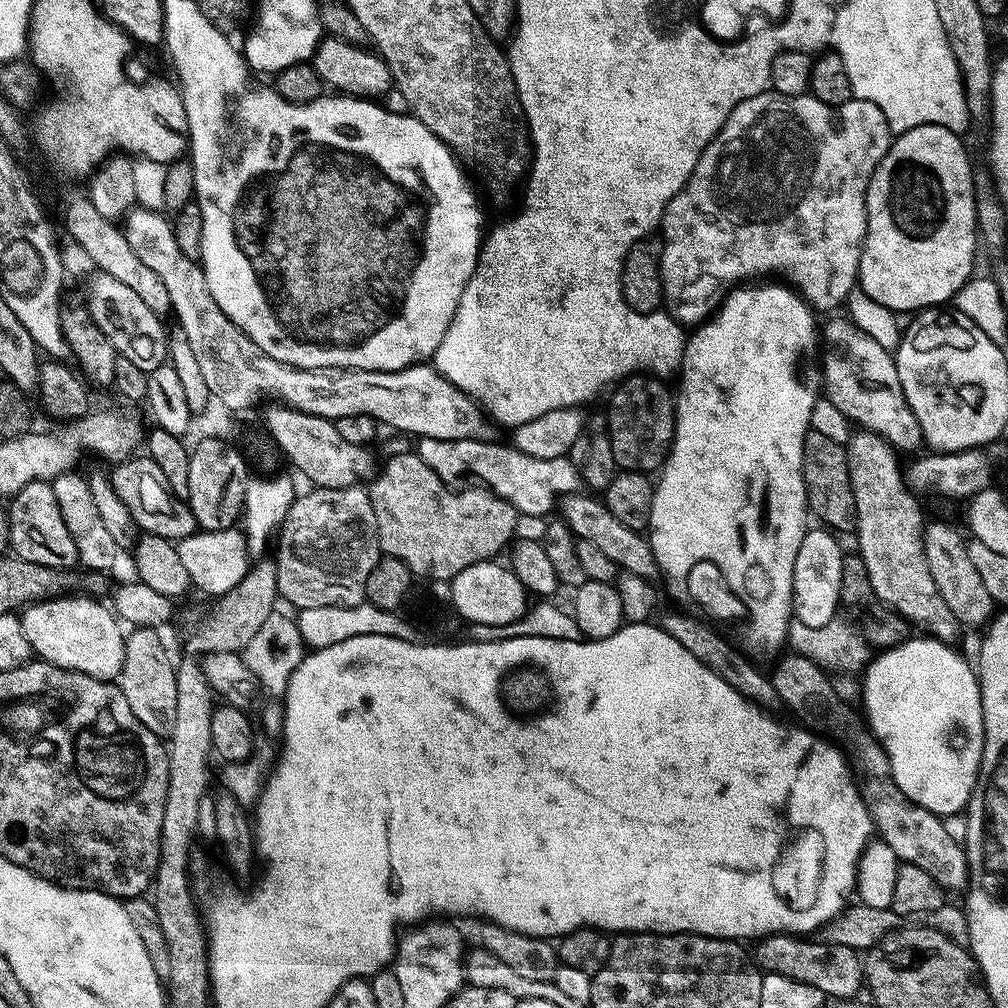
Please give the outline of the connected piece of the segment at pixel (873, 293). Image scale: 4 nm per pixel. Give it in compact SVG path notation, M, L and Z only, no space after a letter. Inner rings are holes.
M927 124L926 126L914 126L910 130L899 133L888 147L888 152L878 162L874 174L868 183L866 190L866 234L864 245L860 251L860 274L858 287L874 302L886 306L890 311L897 314L915 314L925 308L944 306L953 299L956 292L962 290L965 283L974 276L972 267L976 264L976 244L978 248L978 225L976 222L976 181L974 179L974 167L968 161L968 152L957 133L946 130L946 126Z

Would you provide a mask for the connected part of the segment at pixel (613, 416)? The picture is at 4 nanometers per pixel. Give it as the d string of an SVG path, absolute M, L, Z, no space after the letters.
M633 374L615 385L616 393L606 411L606 427L617 469L652 474L664 467L676 433L674 392L664 384L655 374Z

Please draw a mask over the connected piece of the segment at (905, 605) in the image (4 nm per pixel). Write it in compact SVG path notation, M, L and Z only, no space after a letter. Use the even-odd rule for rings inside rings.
M860 430L846 445L850 486L856 503L854 537L858 555L866 562L870 586L880 601L903 616L909 625L918 627L935 639L956 642L962 631L960 619L946 606L946 598L938 594L938 586L930 574L924 549L926 519L917 497L905 480L897 449L877 432Z

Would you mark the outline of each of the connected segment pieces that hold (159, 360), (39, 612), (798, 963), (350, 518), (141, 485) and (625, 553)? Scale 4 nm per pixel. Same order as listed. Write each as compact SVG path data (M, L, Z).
M97 271L95 275L92 280L93 300L90 300L90 304L98 326L104 331L106 338L110 338L123 359L132 360L134 366L151 374L165 363L169 355L169 337L166 335L166 328L160 325L161 317L152 313L146 302L138 298L138 294L130 286L102 271Z
M65 594L27 605L20 617L33 653L59 668L115 681L122 670L126 632L115 611L100 603L104 602L87 594Z
M773 934L755 941L756 952L754 951L754 959L757 968L764 972L777 972L786 978L794 978L803 984L814 986L818 990L824 992L828 998L852 998L855 997L859 988L865 987L864 978L864 962L861 953L857 949L850 946L842 946L841 944L825 944L819 938L801 938L796 934Z
M363 487L318 488L297 495L289 508L284 523L278 529L280 549L274 553L278 593L293 604L296 610L308 607L334 606L353 607L365 603L366 578L382 555L378 538L378 522L374 518L374 506Z
M136 454L127 460L121 460L110 472L112 487L122 498L124 505L132 514L132 521L141 533L149 536L161 536L173 542L192 536L198 531L196 518L187 499L181 498L170 490L170 482L166 482L166 474L162 474L158 462L154 462L146 454Z
M585 494L565 496L558 505L559 515L570 526L577 540L585 540L603 550L606 558L616 564L617 569L623 570L628 576L637 576L643 580L655 581L661 575L660 566L654 558L654 550L648 544L647 535L641 534L630 526L622 526L614 514L599 499Z

